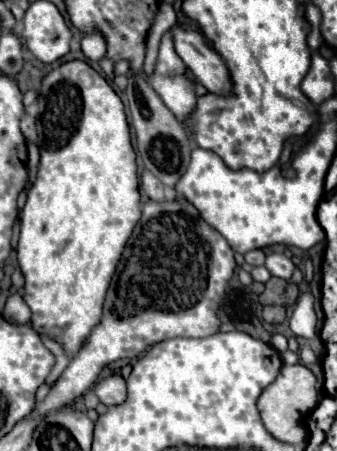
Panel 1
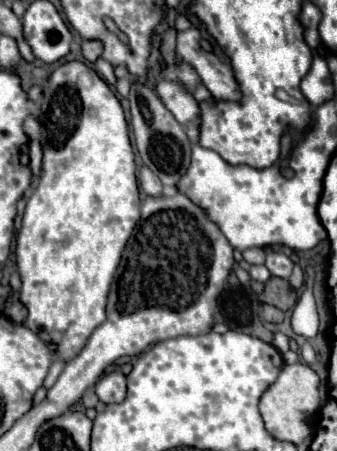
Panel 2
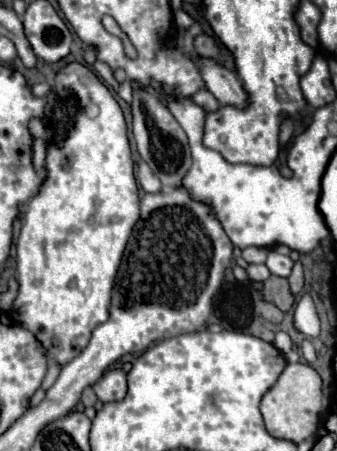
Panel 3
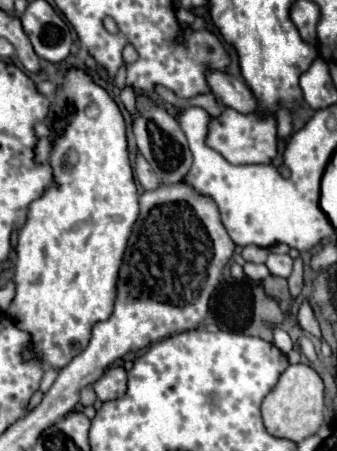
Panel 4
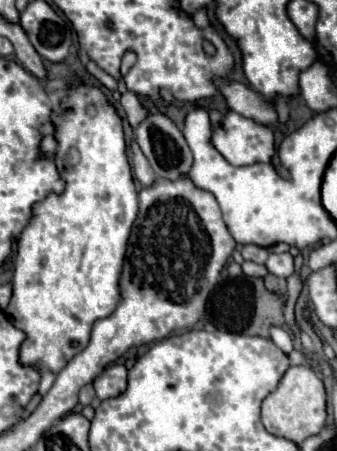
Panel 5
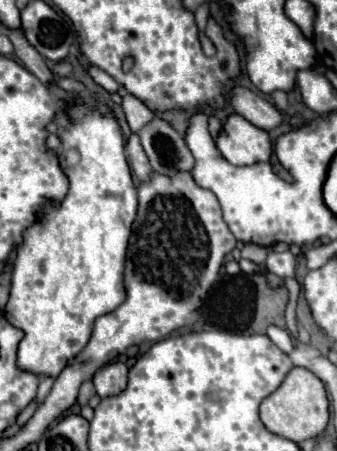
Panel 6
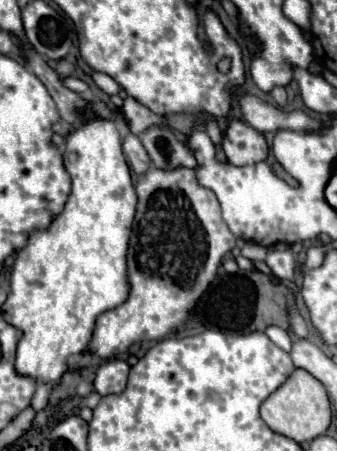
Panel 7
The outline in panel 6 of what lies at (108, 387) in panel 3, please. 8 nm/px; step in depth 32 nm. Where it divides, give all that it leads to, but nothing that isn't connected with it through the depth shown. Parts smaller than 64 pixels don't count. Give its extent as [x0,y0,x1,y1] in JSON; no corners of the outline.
[92,362,128,398]

